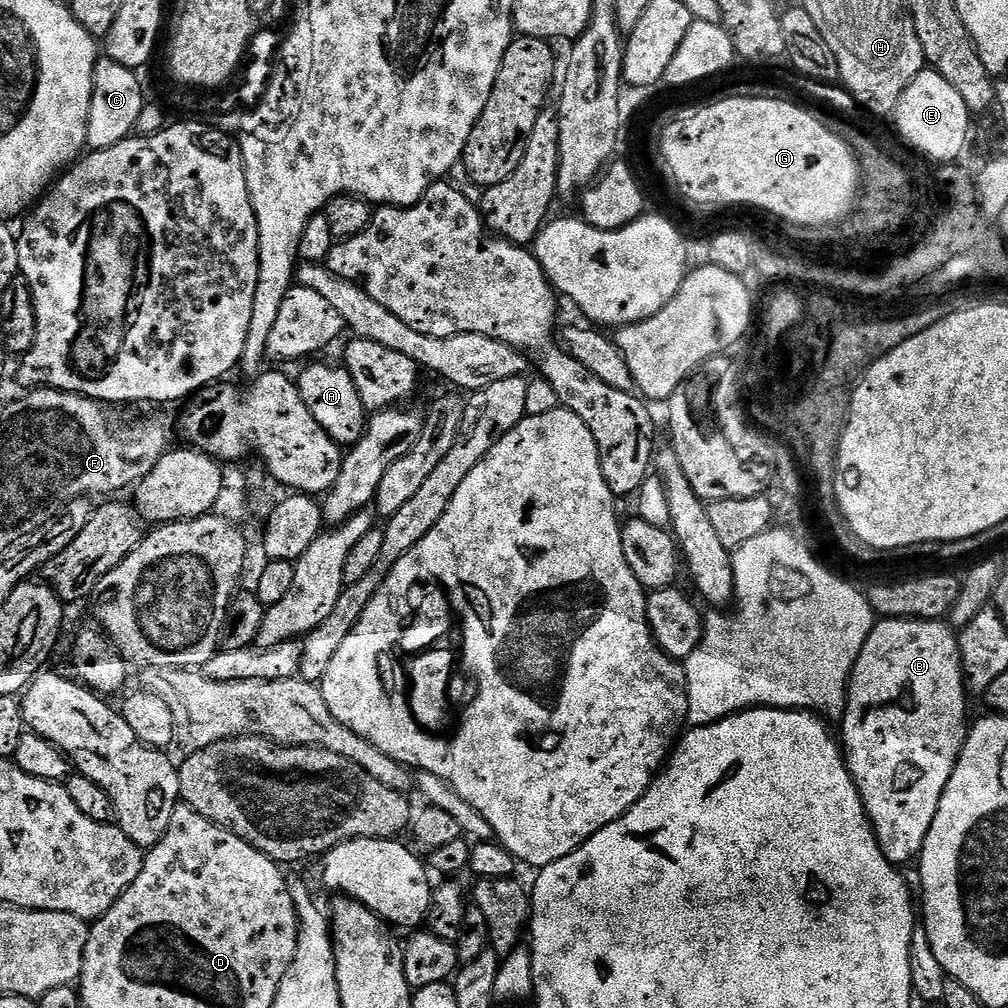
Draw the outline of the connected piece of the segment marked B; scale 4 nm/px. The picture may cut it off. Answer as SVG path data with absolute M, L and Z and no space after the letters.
M880 618L873 623L872 633L866 638L866 642L862 646L862 650L858 654L858 658L852 667L852 678L848 682L848 705L844 707L844 719L842 727L844 727L844 736L842 735L842 751L845 761L848 765L848 772L852 775L852 780L856 784L856 788L860 792L860 797L864 803L864 809L868 815L868 820L872 823L872 831L876 834L876 841L880 843L882 854L886 854L889 862L897 866L904 866L907 860L915 861L919 857L920 852L924 849L926 842L926 834L930 834L930 826L934 822L934 814L938 814L938 806L942 802L942 794L946 790L946 782L950 782L950 774L954 774L954 766L958 762L958 758L964 749L964 740L968 736L970 719L968 720L968 700L966 695L966 685L964 683L964 667L960 664L960 641L957 633L944 620L889 620L887 618Z

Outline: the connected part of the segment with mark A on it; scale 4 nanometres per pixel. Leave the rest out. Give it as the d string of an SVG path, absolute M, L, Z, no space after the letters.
M308 362L303 365L300 376L295 377L298 390L302 394L302 402L306 402L306 410L310 410L310 414L314 414L314 422L318 422L318 426L322 426L322 430L326 430L326 434L334 443L341 446L351 446L359 442L362 438L365 428L368 426L370 413L362 406L362 398L358 398L358 390L354 386L354 378L350 378L347 368L336 364L312 364L316 362Z

